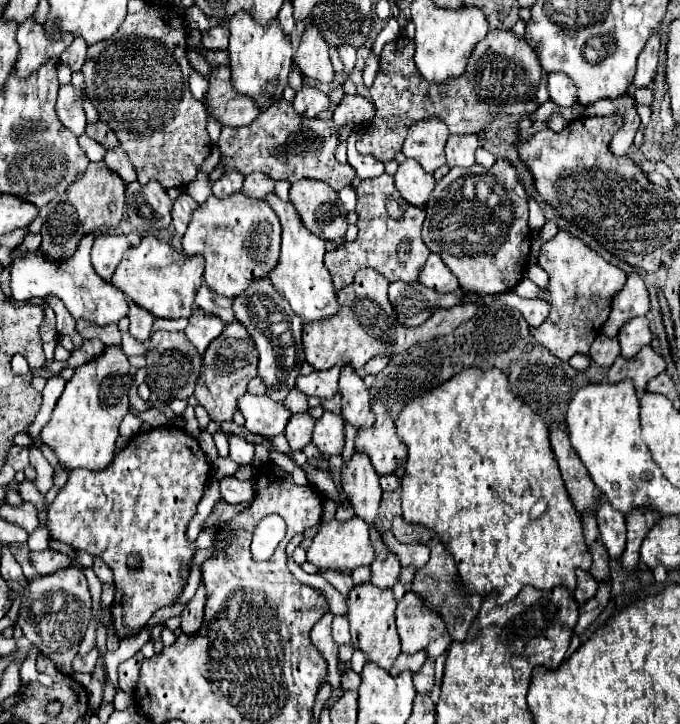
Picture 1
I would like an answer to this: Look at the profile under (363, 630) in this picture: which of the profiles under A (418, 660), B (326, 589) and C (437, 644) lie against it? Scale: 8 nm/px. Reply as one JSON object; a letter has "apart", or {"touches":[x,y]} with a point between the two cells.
{"A":{"touches":[393,662]},"B":{"touches":[346,606]},"C":{"touches":[396,628]}}

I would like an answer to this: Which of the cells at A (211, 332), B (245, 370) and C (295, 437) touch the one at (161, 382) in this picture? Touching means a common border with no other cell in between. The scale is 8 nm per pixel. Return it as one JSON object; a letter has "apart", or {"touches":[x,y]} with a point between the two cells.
{"A":{"touches":[192,344]},"B":{"touches":[199,374]},"C":"apart"}

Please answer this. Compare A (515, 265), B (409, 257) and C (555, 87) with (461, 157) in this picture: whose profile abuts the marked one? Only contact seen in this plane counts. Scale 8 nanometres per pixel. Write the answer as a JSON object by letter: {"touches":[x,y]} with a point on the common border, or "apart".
{"A":{"touches":[462,167]},"B":"apart","C":"apart"}

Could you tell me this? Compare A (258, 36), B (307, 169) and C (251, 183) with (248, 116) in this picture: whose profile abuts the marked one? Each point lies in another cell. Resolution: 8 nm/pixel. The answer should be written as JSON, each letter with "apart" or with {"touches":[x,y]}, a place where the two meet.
{"A":{"touches":[237,90]},"B":{"touches":[243,125]},"C":"apart"}

